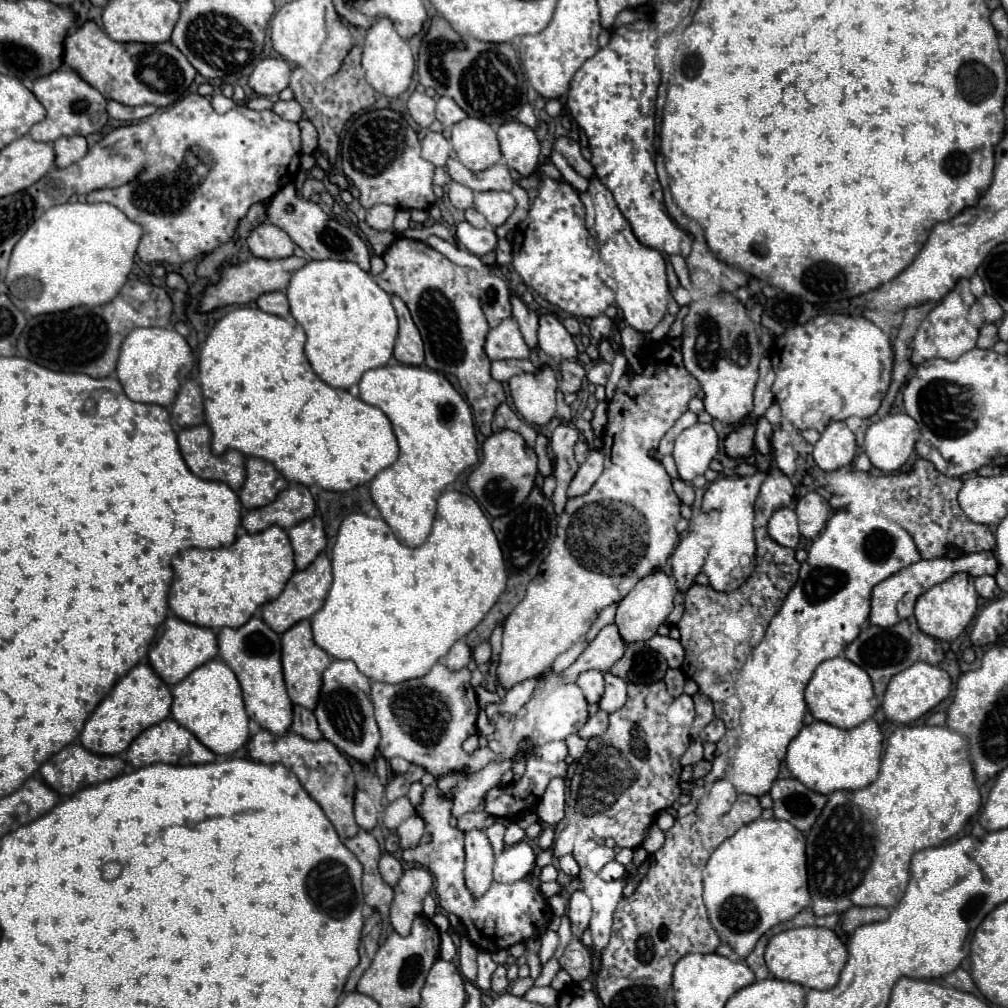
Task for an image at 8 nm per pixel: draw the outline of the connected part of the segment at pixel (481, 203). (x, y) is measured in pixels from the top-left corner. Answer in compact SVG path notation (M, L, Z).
M479 192L475 194L475 208L491 226L501 226L515 210L515 198L511 192Z

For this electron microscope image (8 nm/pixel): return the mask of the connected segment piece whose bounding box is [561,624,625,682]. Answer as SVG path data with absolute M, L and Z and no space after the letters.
M607 624L597 634L597 638L583 650L583 654L565 672L561 672L561 682L575 682L581 672L591 668L609 672L611 666L623 656L623 652L625 652L625 642L617 632L617 624Z

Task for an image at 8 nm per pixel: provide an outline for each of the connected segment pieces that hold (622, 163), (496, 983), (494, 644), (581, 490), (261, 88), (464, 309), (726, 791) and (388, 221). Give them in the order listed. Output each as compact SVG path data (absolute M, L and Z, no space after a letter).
M637 20L619 26L611 34L609 44L573 76L567 92L567 108L589 138L591 164L597 178L611 190L635 236L661 254L681 254L687 258L693 236L681 230L667 214L655 172L655 100L661 84L655 50L657 34L651 22Z
M497 966L497 970L493 972L493 976L491 976L491 990L493 992L503 992L505 988L507 988L507 984L509 984L509 980L507 980L507 970L505 970L505 966Z
M497 624L489 642L491 642L491 648L493 648L493 660L497 660L497 654L501 652L501 634L503 634L503 624Z
M593 450L589 458L585 460L585 464L581 464L581 468L577 470L573 482L569 484L567 496L573 498L573 496L583 496L585 492L589 492L589 488L597 482L601 472L603 472L603 454Z
M265 58L257 62L249 76L249 86L259 96L273 96L287 88L291 68L283 58Z
M397 238L385 250L385 270L375 282L387 294L399 296L407 304L425 342L425 364L441 374L453 374L459 380L459 386L473 408L475 424L489 436L493 410L505 400L505 392L501 382L491 378L489 358L483 352L489 326L477 300L477 272L453 264L425 242Z
M721 778L721 780L713 782L713 786L709 790L709 796L707 796L707 804L699 812L699 816L705 822L715 822L719 816L729 812L729 808L733 806L735 800L737 800L737 790L733 788L733 784L729 780Z
M377 204L377 206L367 210L365 222L375 230L391 230L393 228L393 220L395 220L395 212L397 210L389 208L387 204Z

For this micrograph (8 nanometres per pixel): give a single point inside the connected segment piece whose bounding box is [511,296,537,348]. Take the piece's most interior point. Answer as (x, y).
(527, 319)

